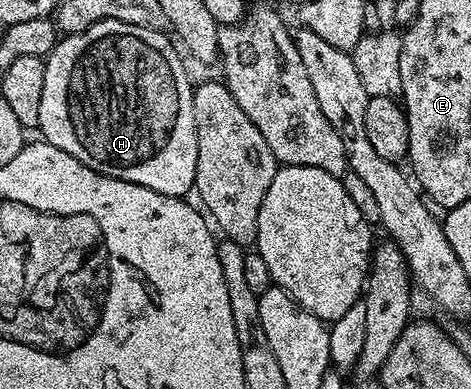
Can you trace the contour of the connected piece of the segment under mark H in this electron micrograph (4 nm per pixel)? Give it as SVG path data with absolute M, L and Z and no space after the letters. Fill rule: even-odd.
M114 19L99 21L83 33L58 38L57 44L53 46L53 51L45 59L43 98L39 104L39 121L37 122L39 132L41 131L40 138L46 143L55 145L55 149L63 149L63 153L71 153L71 157L75 157L75 161L87 165L92 171L98 171L100 175L131 181L135 185L155 189L155 193L178 197L188 196L188 191L190 194L195 187L195 169L197 168L197 134L195 133L195 113L193 112L194 84L189 83L185 63L181 60L182 52L178 50L175 43L175 48L173 48L172 42L174 43L174 40L165 31L152 31L146 27L127 25L123 21Z

